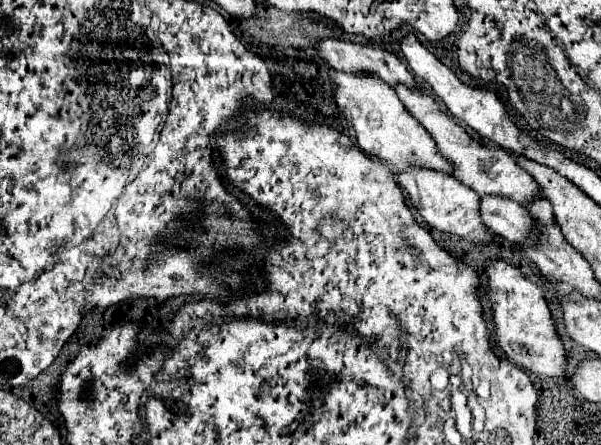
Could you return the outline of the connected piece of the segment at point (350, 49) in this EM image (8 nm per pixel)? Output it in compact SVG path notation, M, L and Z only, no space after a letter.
M324 37L316 41L316 51L334 69L342 69L350 73L372 71L380 75L390 87L394 87L396 83L404 83L408 87L416 85L406 65L394 53L384 51L380 47L342 41L336 37Z

